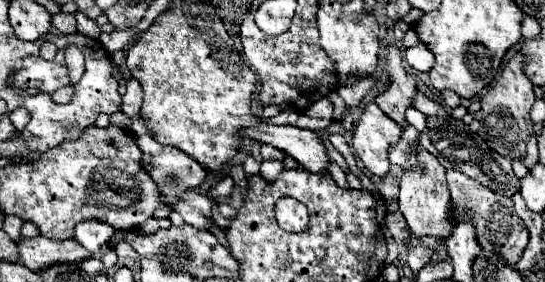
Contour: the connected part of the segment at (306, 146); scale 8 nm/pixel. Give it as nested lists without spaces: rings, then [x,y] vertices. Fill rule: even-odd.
[[[260,122],[258,126],[244,128],[242,134],[246,138],[254,138],[282,150],[286,156],[294,158],[310,172],[328,172],[330,158],[318,132],[302,130],[296,126],[274,126],[268,122]]]

